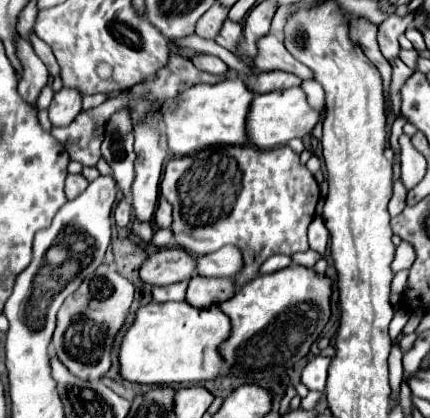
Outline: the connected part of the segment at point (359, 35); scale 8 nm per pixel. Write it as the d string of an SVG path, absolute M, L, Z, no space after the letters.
M363 17L351 19L351 39L355 43L359 43L359 47L363 47L367 57L379 67L379 71L383 75L383 89L387 93L389 81L391 81L391 65L377 47L377 25L373 25L371 21L367 21Z

